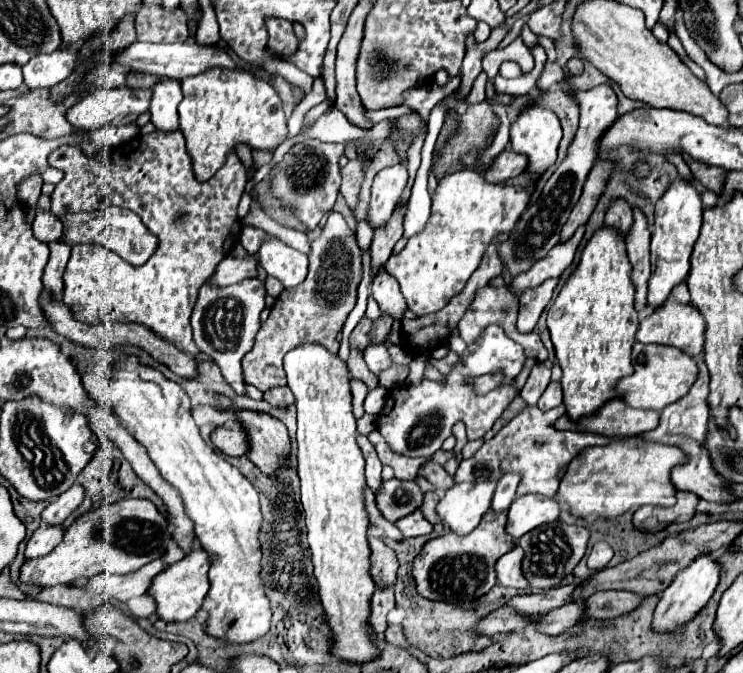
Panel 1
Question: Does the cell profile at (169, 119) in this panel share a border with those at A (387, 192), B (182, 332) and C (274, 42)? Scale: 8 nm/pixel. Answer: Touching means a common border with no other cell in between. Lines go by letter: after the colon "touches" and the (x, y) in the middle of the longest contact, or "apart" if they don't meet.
A: apart
B: touches (167, 130)
C: apart

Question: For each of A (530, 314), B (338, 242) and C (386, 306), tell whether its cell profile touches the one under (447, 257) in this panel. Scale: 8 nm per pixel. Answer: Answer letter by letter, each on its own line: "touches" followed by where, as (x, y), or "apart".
A: apart
B: apart
C: touches (398, 285)

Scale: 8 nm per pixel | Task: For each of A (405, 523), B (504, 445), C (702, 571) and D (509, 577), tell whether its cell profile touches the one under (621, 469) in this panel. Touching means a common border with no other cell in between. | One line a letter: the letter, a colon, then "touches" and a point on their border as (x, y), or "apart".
A: apart
B: touches (588, 446)
C: apart
D: apart

